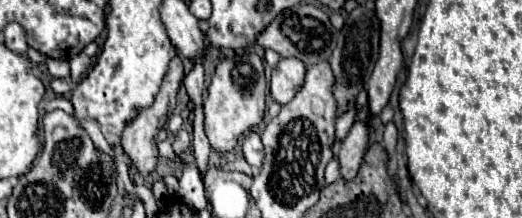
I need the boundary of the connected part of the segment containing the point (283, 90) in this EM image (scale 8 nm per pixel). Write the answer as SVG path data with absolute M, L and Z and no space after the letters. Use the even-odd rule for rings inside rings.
M282 58L274 66L272 78L270 78L272 100L278 102L280 106L288 104L294 98L294 94L300 90L304 72L306 72L306 68L296 58Z

